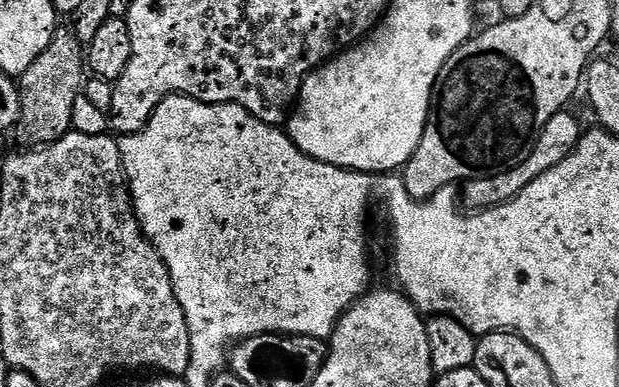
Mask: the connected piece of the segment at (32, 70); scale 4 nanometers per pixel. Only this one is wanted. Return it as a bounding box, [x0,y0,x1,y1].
[19,26,87,146]

